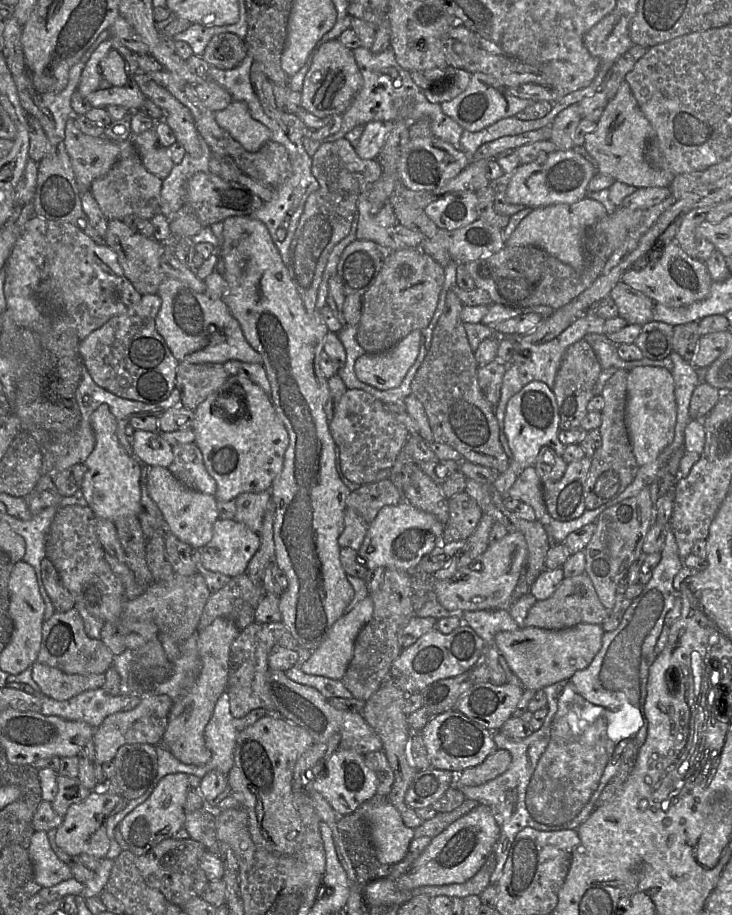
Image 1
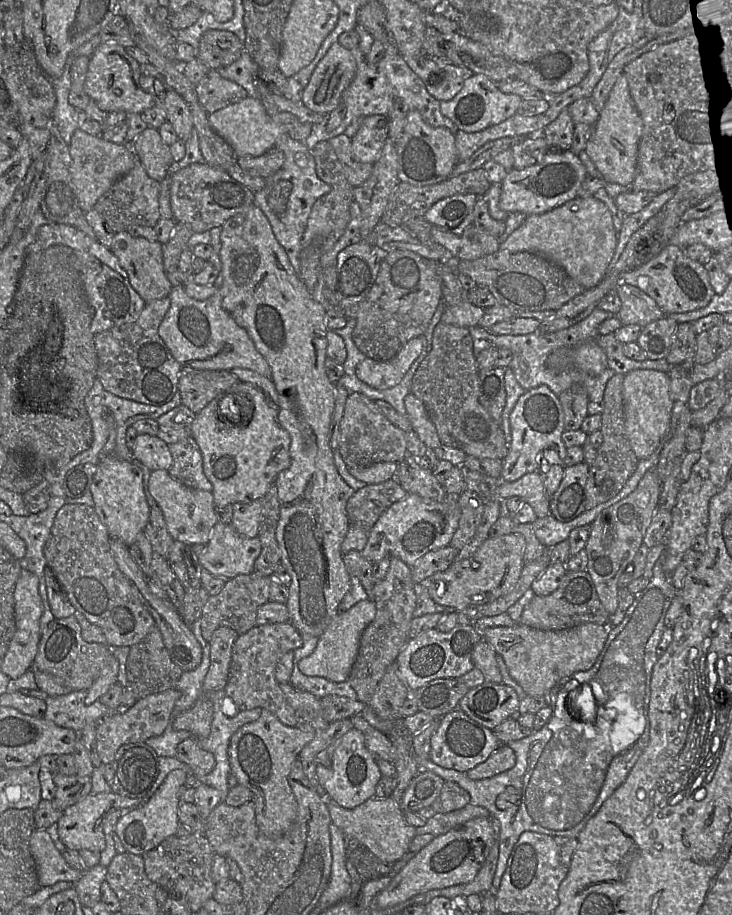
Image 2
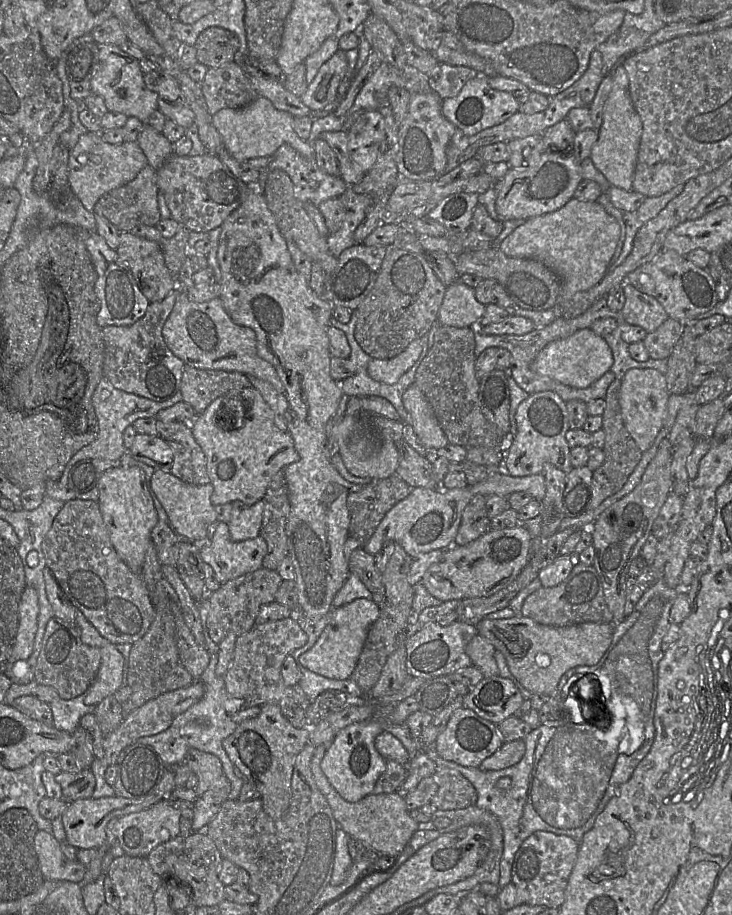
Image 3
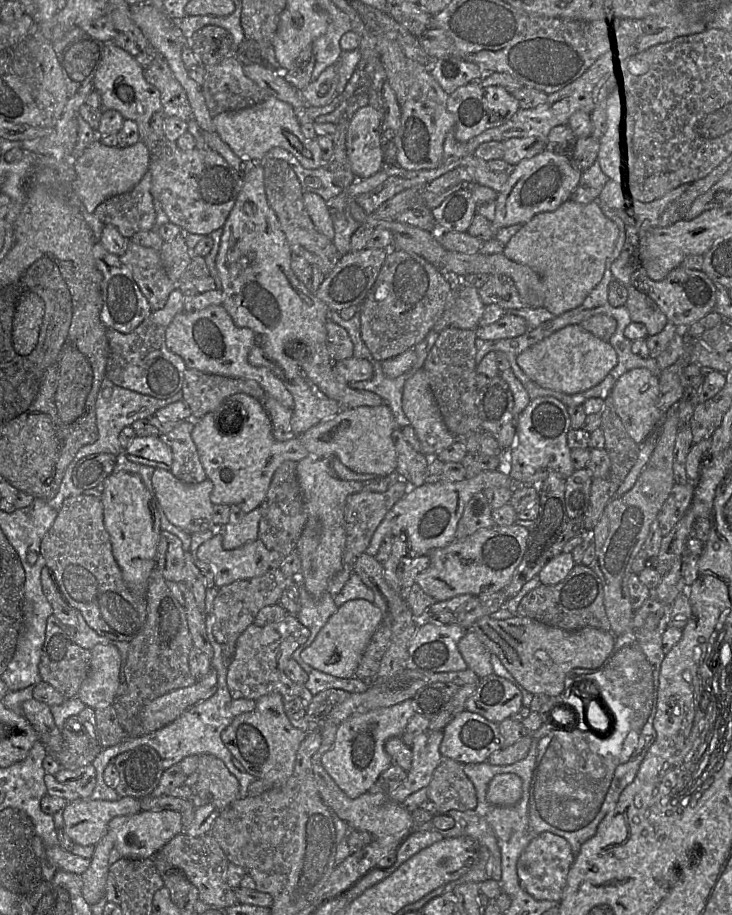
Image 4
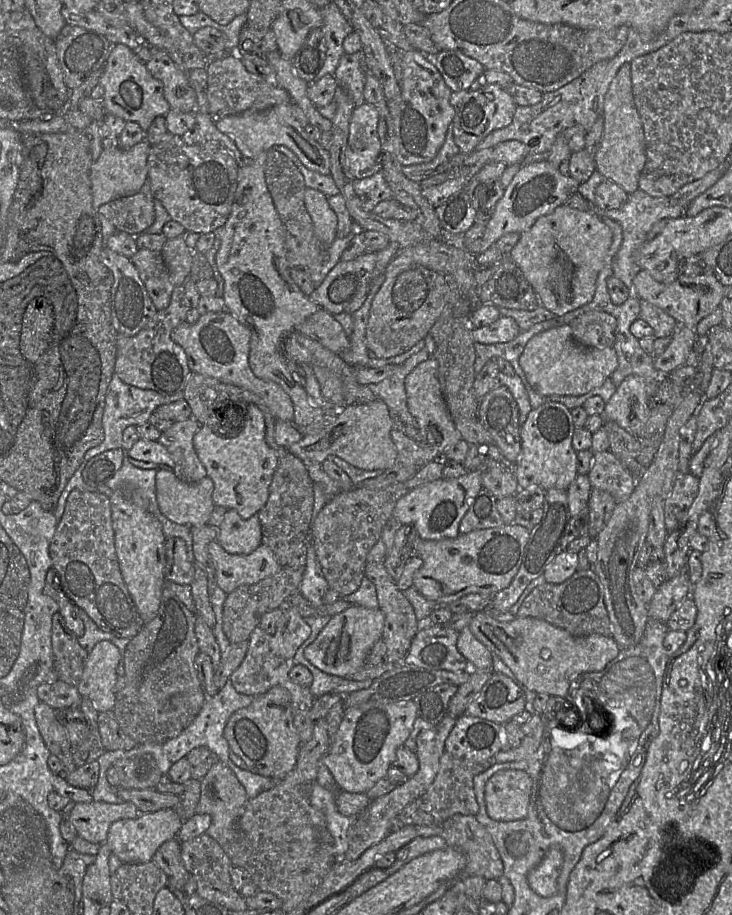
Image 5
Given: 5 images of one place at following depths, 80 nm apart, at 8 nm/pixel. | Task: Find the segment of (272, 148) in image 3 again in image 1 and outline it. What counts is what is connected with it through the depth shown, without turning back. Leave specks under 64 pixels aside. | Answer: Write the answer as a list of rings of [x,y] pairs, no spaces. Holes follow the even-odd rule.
[[[232,101],[225,109],[214,113],[217,124],[225,129],[248,152],[257,152],[271,140],[267,126],[255,120],[243,101]]]

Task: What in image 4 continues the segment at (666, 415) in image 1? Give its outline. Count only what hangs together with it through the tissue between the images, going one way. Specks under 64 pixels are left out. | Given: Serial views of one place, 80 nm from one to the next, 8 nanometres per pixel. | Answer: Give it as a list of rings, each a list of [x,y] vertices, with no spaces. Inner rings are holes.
[[[635,368],[622,374],[611,391],[615,410],[629,436],[640,445],[658,427],[665,416],[658,409],[659,378],[647,368]]]

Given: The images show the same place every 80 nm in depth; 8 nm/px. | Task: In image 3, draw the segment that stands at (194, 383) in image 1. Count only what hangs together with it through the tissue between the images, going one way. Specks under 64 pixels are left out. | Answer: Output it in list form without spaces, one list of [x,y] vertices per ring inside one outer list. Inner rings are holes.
[[[185,365],[180,392],[182,400],[201,414],[216,398],[251,386],[249,378],[240,372],[202,370]]]

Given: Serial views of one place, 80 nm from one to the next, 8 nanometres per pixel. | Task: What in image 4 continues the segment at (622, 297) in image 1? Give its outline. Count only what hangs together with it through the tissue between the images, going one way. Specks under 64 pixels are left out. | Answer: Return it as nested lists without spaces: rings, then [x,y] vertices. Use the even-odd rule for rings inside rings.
[[[631,284],[626,287],[628,298],[625,306],[631,321],[644,324],[650,336],[660,333],[668,323],[668,319],[658,304]]]

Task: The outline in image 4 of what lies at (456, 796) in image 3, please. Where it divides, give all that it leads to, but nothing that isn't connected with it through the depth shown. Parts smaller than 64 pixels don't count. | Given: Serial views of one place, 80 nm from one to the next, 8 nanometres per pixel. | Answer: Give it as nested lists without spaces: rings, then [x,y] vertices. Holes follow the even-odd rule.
[[[442,756],[428,785],[428,799],[436,805],[437,813],[446,813],[450,810],[475,810],[476,790],[464,773],[464,765]]]

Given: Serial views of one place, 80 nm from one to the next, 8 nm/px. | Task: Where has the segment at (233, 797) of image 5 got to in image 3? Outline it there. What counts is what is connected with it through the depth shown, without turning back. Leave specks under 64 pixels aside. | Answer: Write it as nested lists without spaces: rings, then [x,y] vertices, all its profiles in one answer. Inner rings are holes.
[[[190,748],[185,756],[186,763],[197,775],[195,792],[198,797],[208,791],[221,795],[223,802],[229,798],[231,782],[223,771],[221,760],[214,754]]]

